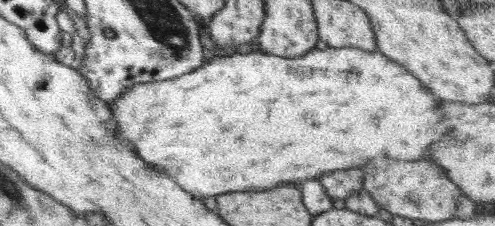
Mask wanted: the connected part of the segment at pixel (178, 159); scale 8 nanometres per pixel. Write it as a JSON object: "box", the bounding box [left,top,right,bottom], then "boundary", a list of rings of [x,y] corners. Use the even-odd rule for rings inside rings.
{"box":[109,47,443,197],"boundary":[[[355,47],[333,48],[326,50],[313,49],[301,58],[285,60],[281,56],[271,53],[253,52],[253,54],[233,54],[227,58],[215,57],[203,64],[193,72],[188,72],[178,78],[155,81],[153,83],[134,84],[128,88],[119,98],[116,98],[109,108],[112,110],[113,118],[116,120],[116,131],[118,139],[133,144],[135,152],[151,168],[164,172],[175,182],[190,192],[193,196],[201,197],[217,196],[225,192],[241,192],[241,190],[266,191],[281,185],[289,184],[293,180],[289,178],[313,178],[319,179],[333,170],[349,170],[349,168],[361,168],[367,162],[371,162],[375,156],[385,154],[387,158],[395,160],[427,160],[429,158],[429,146],[441,140],[441,132],[435,132],[433,126],[443,122],[443,116],[439,114],[439,100],[415,78],[411,76],[405,67],[397,61],[392,61],[384,54],[376,51],[364,51]],[[319,74],[333,80],[333,86],[321,86]]]}

